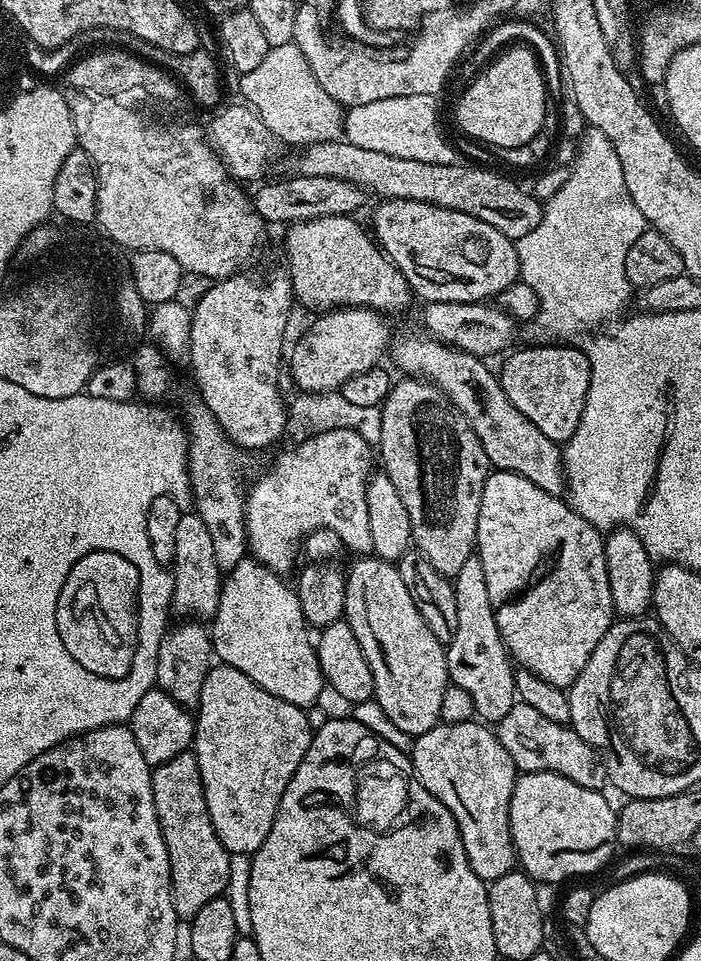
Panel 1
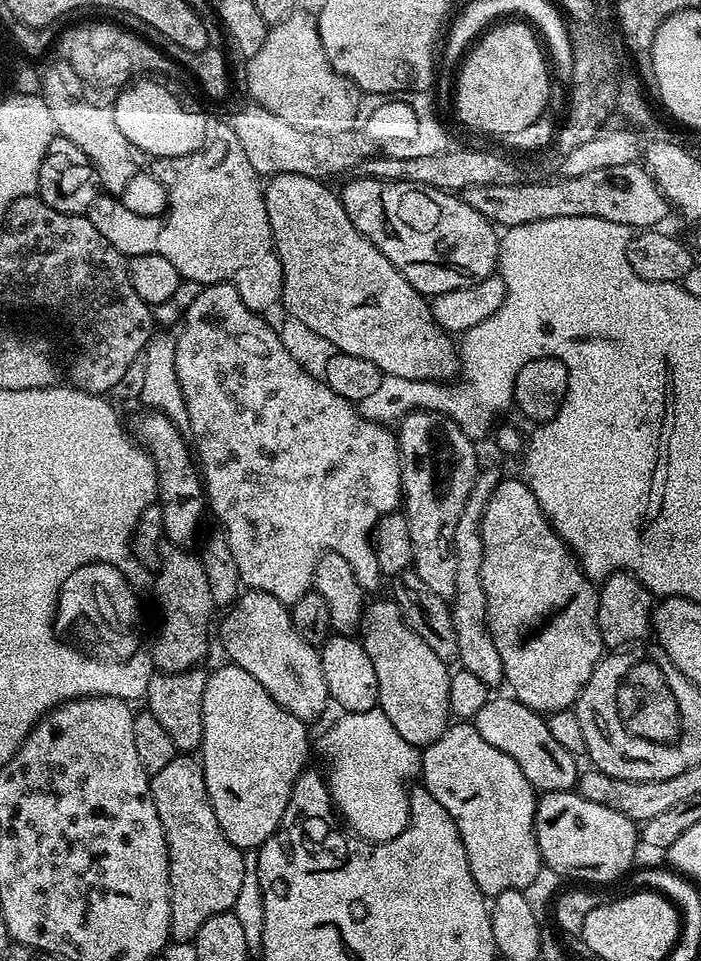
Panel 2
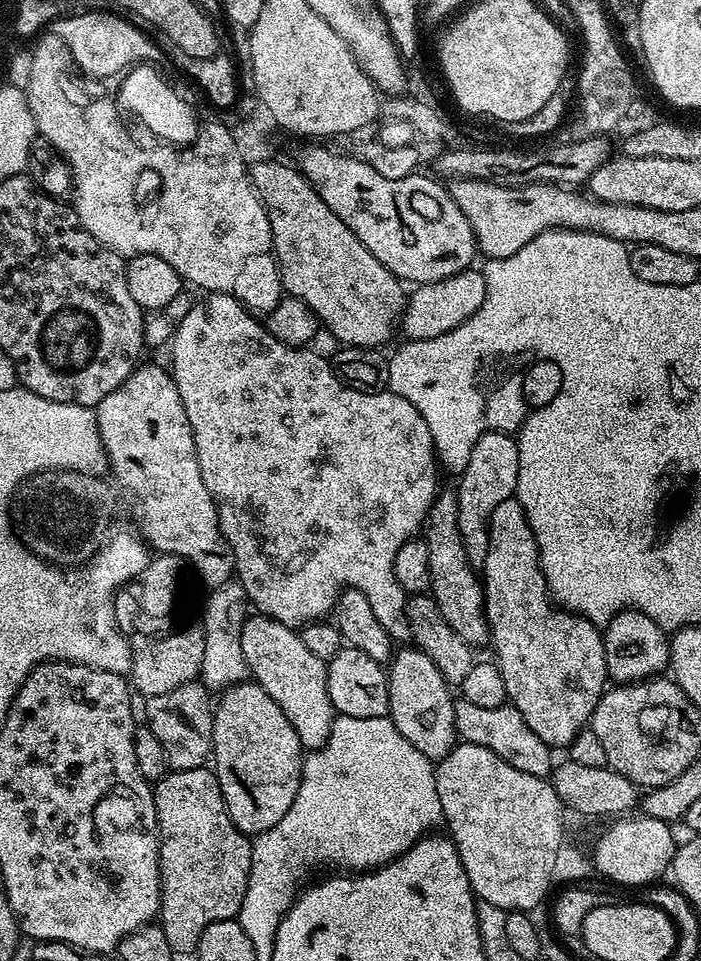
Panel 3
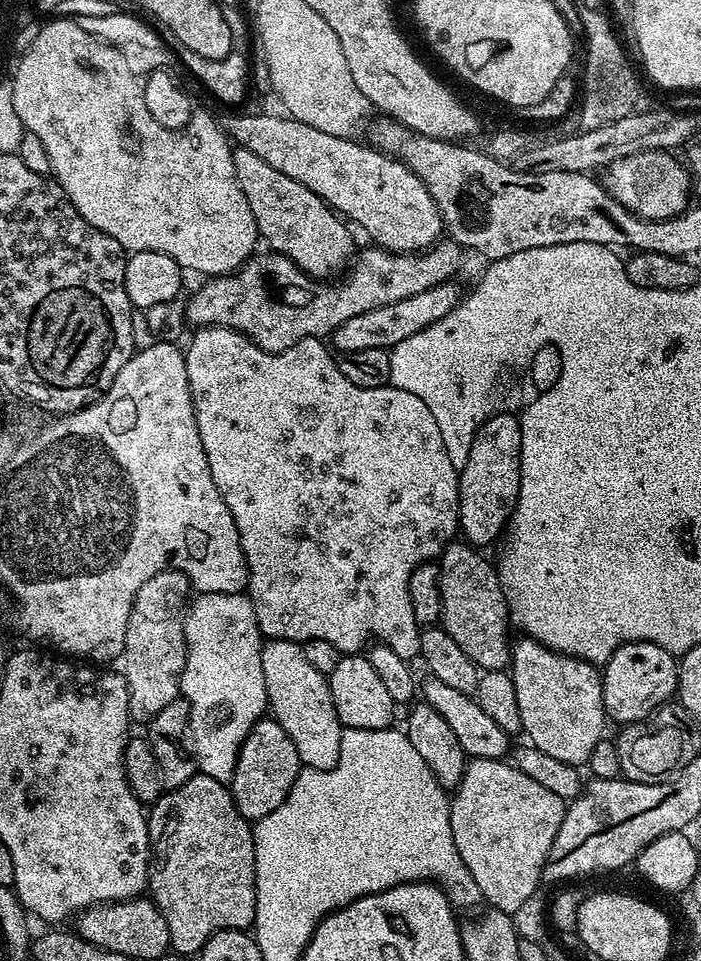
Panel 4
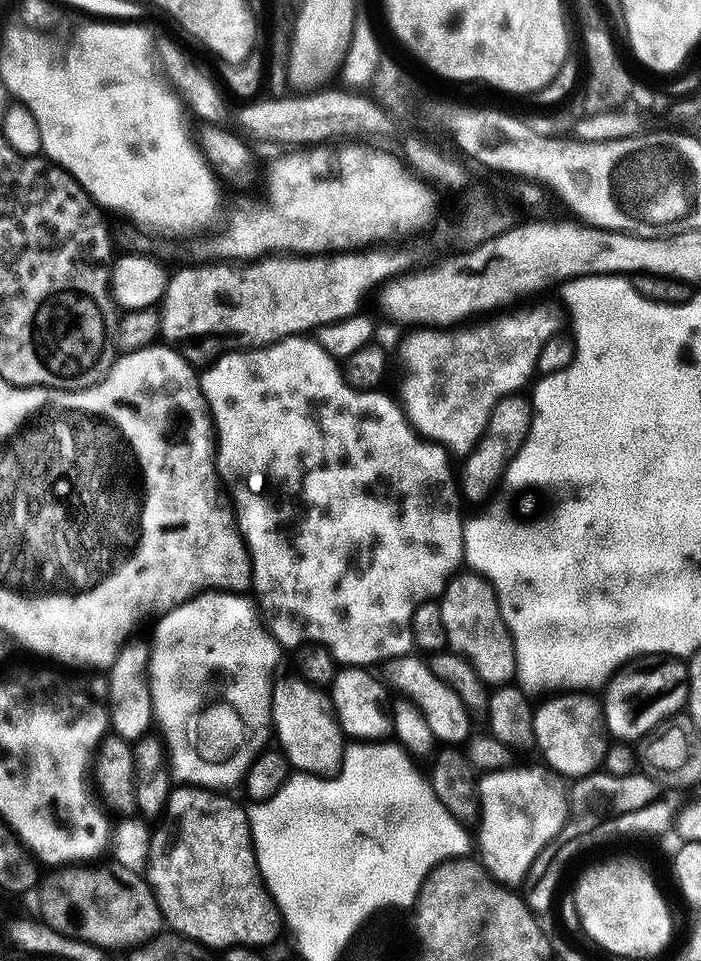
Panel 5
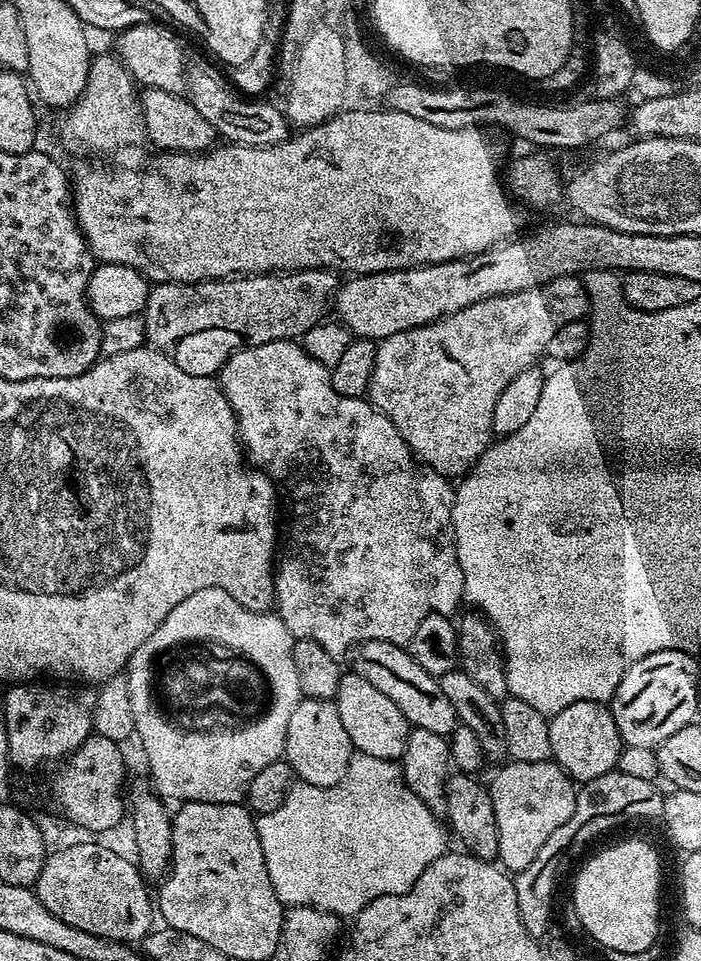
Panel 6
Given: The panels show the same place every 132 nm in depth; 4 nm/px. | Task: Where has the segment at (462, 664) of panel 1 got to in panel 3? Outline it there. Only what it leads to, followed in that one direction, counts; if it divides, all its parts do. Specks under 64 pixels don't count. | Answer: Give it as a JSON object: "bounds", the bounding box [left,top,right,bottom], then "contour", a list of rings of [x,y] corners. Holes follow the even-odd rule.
{"bounds":[455,432,520,570],"contour":[[[487,432],[474,442],[474,450],[470,450],[470,462],[466,462],[466,470],[459,473],[460,488],[455,489],[458,510],[458,530],[462,534],[462,546],[466,546],[466,558],[470,566],[477,570],[483,569],[486,562],[486,550],[490,550],[490,534],[488,533],[488,519],[494,514],[498,502],[513,499],[516,494],[518,470],[520,469],[520,445],[515,435],[506,432]]]}

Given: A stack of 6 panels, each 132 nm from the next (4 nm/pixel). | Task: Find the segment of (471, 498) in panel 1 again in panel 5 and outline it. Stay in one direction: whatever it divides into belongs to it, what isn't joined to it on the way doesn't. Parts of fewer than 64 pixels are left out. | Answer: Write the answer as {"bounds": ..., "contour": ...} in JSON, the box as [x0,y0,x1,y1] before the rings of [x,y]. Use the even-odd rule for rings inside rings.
{"bounds":[438,571,516,686],"contour":[[[457,571],[448,579],[438,603],[442,610],[442,626],[446,626],[447,647],[466,658],[466,662],[478,670],[478,678],[482,678],[482,682],[489,686],[511,685],[516,680],[516,651],[490,581],[479,572]]]}

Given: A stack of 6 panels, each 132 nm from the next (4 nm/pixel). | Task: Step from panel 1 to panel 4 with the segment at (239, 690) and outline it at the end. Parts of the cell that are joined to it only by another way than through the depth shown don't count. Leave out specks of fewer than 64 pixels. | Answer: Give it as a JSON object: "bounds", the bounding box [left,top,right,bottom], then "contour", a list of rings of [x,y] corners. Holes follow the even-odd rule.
{"bounds":[230,719,301,822],"contour":[[[260,719],[240,744],[230,781],[232,797],[240,813],[250,822],[255,822],[278,810],[278,806],[286,802],[301,767],[298,750],[294,750],[294,742],[290,742],[290,734],[286,734],[286,730],[282,730],[276,720]]]}

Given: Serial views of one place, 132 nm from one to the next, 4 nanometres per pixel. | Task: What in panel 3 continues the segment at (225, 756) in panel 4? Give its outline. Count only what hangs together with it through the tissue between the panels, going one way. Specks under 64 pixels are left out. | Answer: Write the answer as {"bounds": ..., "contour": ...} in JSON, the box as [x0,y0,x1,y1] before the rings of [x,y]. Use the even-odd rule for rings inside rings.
{"bounds":[199,582,250,690],"contour":[[[239,582],[219,584],[207,594],[202,621],[206,654],[202,654],[199,679],[209,690],[227,690],[249,675],[246,658],[242,656],[242,626],[250,615],[250,605]]]}

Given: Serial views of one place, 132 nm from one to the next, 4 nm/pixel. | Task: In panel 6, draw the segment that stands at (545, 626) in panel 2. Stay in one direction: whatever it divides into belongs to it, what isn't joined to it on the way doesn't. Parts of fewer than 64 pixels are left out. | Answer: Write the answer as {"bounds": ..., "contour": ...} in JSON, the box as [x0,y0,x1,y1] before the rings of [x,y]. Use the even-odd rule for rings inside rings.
{"bounds":[548,700,622,781],"contour":[[[599,700],[574,702],[574,706],[566,706],[566,710],[549,719],[548,729],[552,760],[559,764],[560,769],[568,773],[573,781],[602,778],[602,774],[615,769],[622,741],[618,726],[612,717],[611,707],[607,703]]]}

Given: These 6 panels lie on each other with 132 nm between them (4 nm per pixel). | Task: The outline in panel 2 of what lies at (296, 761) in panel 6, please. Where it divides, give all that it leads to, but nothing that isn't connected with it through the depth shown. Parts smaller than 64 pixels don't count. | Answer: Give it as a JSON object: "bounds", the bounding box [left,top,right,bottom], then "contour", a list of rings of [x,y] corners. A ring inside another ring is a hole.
{"bounds":[220,590,330,722],"contour":[[[244,590],[223,616],[220,640],[228,655],[225,657],[246,670],[246,674],[254,674],[278,706],[290,710],[290,714],[305,722],[313,722],[330,708],[326,678],[322,678],[320,653],[313,645],[306,643],[298,630],[294,630],[289,605],[274,598],[274,594]]]}

